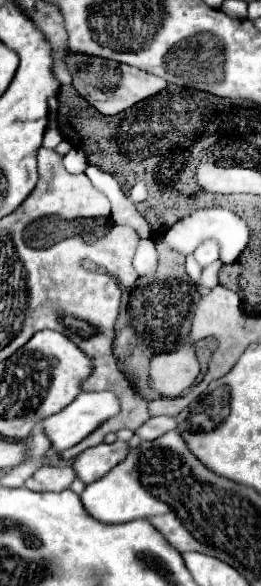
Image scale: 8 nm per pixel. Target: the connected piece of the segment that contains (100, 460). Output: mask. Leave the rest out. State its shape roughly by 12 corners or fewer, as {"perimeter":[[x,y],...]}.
{"perimeter":[[126,442],[84,450],[72,468],[84,484],[110,472],[128,454]]}

